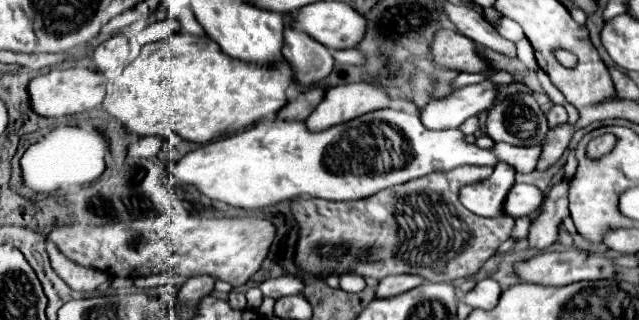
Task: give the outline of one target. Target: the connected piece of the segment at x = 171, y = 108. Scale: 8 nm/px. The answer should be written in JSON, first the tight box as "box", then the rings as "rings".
{"box":[101,32,293,142],"rings":[[[173,32],[161,42],[143,46],[141,54],[113,82],[101,108],[135,136],[165,138],[173,132],[187,142],[209,142],[279,112],[291,82],[293,74],[287,62],[277,68],[253,66],[223,54],[209,36]]]}

